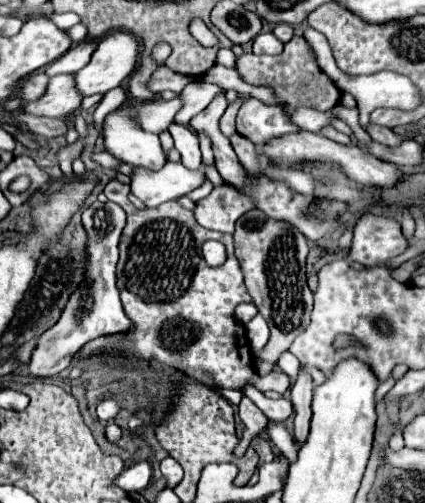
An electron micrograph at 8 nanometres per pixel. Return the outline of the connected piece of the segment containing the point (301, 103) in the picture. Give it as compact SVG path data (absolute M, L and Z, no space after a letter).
M293 37L289 43L285 43L283 53L277 57L253 55L253 53L241 55L237 59L237 71L251 85L273 87L283 107L289 105L289 107L311 107L319 111L329 111L331 107L337 105L341 97L335 83L315 63L315 57L311 55L311 49L303 37Z

